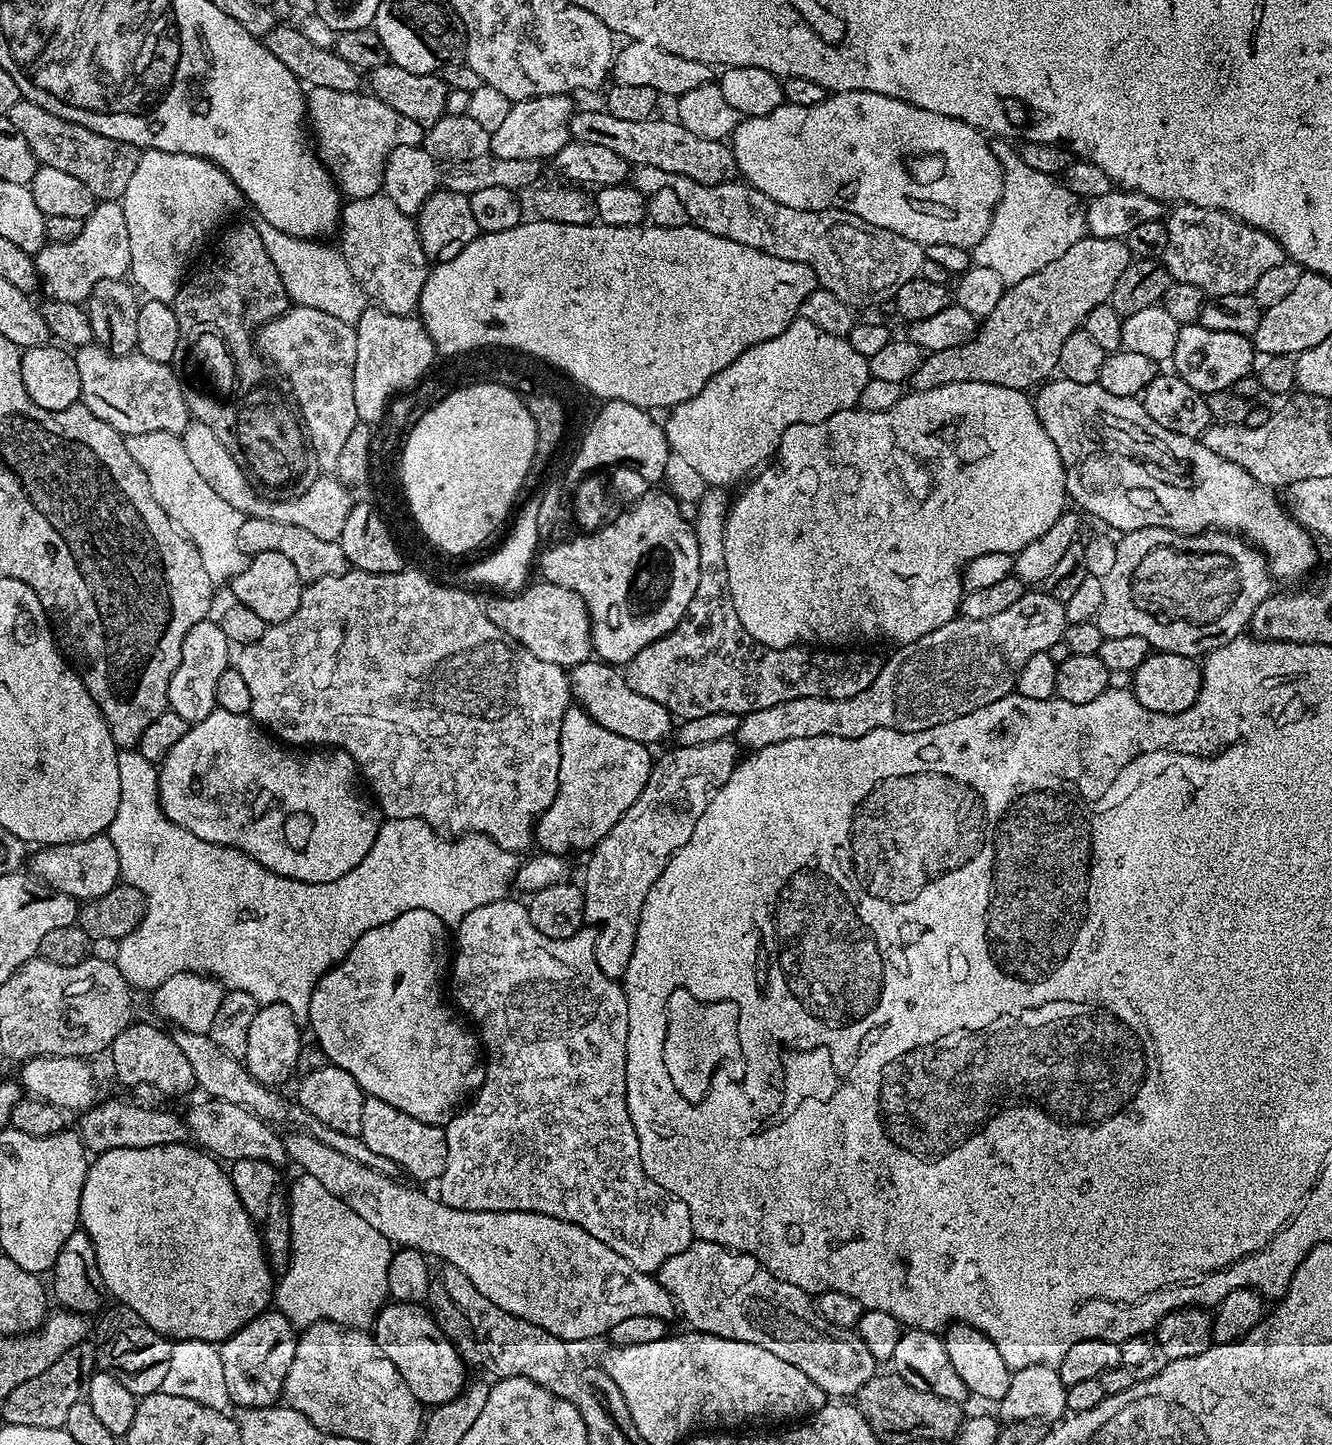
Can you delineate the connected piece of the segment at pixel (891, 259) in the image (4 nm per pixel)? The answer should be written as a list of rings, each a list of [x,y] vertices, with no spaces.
[[[635,165],[630,172],[630,183],[633,188],[643,194],[658,194],[658,190],[674,190],[674,194],[678,194],[678,199],[685,206],[688,215],[688,223],[693,228],[701,228],[706,230],[706,234],[718,234],[718,238],[730,238],[730,242],[742,242],[742,246],[750,246],[754,250],[762,250],[766,254],[770,254],[774,258],[786,258],[790,262],[802,262],[808,264],[810,270],[814,270],[817,285],[826,290],[830,290],[830,294],[834,294],[834,298],[842,298],[842,302],[846,302],[849,308],[859,310],[859,308],[868,308],[871,306],[879,306],[883,300],[891,300],[898,294],[898,290],[902,286],[906,286],[906,282],[910,282],[915,276],[920,275],[920,267],[926,259],[926,252],[919,244],[915,244],[910,238],[902,238],[902,234],[894,234],[890,230],[882,230],[882,226],[870,226],[870,222],[862,222],[862,218],[858,218],[849,212],[843,212],[841,208],[827,208],[826,210],[794,210],[794,206],[782,206],[778,202],[774,202],[774,198],[770,198],[766,194],[762,194],[757,188],[753,188],[747,182],[729,182],[727,184],[703,184],[702,182],[694,182],[694,178],[686,178],[678,174],[670,174],[670,170],[658,170],[658,166],[642,166]]]

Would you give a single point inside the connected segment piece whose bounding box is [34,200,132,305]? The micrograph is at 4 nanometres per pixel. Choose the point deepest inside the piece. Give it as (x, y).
(69, 272)

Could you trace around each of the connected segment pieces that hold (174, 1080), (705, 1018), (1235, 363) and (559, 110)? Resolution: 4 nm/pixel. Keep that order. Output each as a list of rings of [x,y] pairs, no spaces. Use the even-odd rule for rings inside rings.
[[[129,1024],[118,1038],[114,1038],[110,1049],[112,1068],[116,1076],[124,1084],[145,1084],[164,1096],[184,1096],[188,1091],[196,1088],[194,1070],[186,1054],[178,1046],[175,1035],[163,1032],[152,1024]]]
[[[684,991],[676,992],[676,995],[667,994],[666,1002],[669,1024],[668,1068],[682,1093],[690,1097],[700,1096],[706,1083],[710,1082],[708,1068],[713,1068],[738,1043],[737,1011],[726,1004],[709,1008]],[[700,1068],[704,1068],[704,1072],[700,1072]],[[700,1076],[704,1076],[704,1084],[700,1084]],[[692,1088],[696,1088],[696,1092],[692,1092]]]
[[[1199,322],[1181,324],[1178,330],[1178,343],[1174,346],[1174,354],[1170,361],[1175,375],[1186,382],[1186,386],[1194,386],[1194,390],[1202,393],[1226,391],[1238,382],[1238,378],[1249,375],[1253,371],[1252,363],[1258,360],[1251,339],[1242,334],[1230,334],[1222,330],[1206,330]]]
[[[535,96],[529,100],[518,100],[513,103],[510,114],[492,132],[491,155],[498,158],[530,158],[541,162],[551,161],[562,146],[570,142],[568,123],[572,121],[573,97]]]

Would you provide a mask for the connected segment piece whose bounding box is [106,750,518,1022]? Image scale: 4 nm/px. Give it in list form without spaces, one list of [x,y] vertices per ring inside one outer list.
[[[139,750],[118,751],[118,778],[120,779],[120,801],[118,810],[114,814],[114,822],[110,822],[106,835],[110,838],[110,842],[114,842],[114,850],[118,850],[121,881],[134,886],[144,895],[142,922],[133,932],[126,934],[126,938],[122,938],[115,945],[114,962],[122,974],[122,978],[126,978],[128,987],[133,990],[139,990],[139,988],[155,990],[162,982],[166,982],[166,978],[174,978],[174,974],[199,972],[220,981],[225,989],[237,988],[250,994],[250,998],[254,998],[257,1005],[285,1004],[292,1011],[297,1022],[304,1022],[307,1021],[310,998],[314,994],[318,981],[324,977],[325,972],[329,972],[334,965],[346,958],[346,954],[354,946],[354,942],[358,942],[358,938],[362,938],[362,934],[366,934],[366,930],[377,928],[386,922],[394,922],[394,918],[398,918],[398,914],[402,914],[406,910],[430,910],[430,914],[438,914],[442,923],[459,926],[462,918],[466,918],[466,914],[470,914],[470,910],[478,910],[478,906],[486,906],[490,902],[505,899],[509,895],[508,887],[512,888],[516,879],[517,853],[498,846],[489,836],[460,834],[455,838],[449,838],[418,818],[398,818],[397,820],[388,818],[381,823],[378,838],[374,838],[374,846],[370,846],[370,854],[366,854],[366,858],[362,858],[362,862],[358,862],[358,866],[354,866],[354,870],[350,870],[350,874],[342,874],[342,878],[334,878],[334,882],[322,882],[321,884],[291,880],[285,876],[268,872],[257,860],[250,858],[239,848],[227,848],[214,842],[202,842],[202,838],[198,838],[198,834],[190,834],[190,830],[170,822],[170,818],[166,818],[166,814],[160,808],[160,774],[157,765],[142,758]]]

